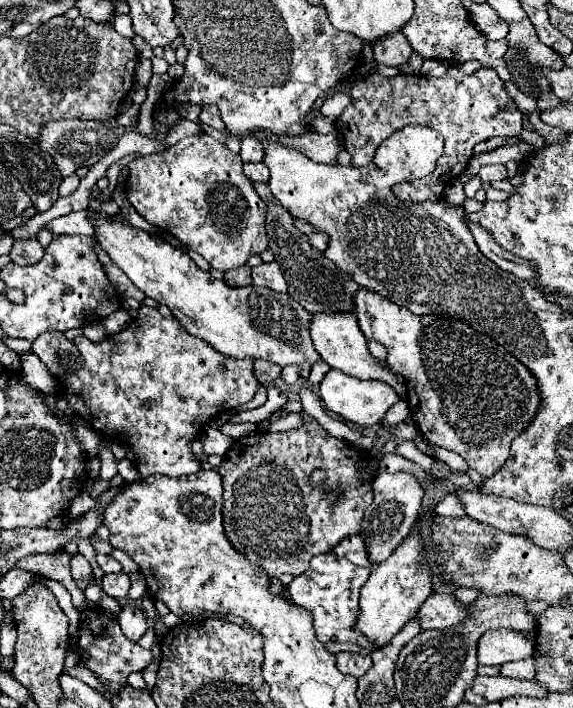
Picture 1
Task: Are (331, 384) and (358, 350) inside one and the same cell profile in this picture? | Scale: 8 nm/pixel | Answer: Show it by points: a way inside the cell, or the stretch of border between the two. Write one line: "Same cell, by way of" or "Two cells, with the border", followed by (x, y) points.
Two cells, with the border (332, 369), (352, 377), (358, 377), (358, 379), (385, 381), (390, 387), (394, 388), (394, 391), (402, 399)

